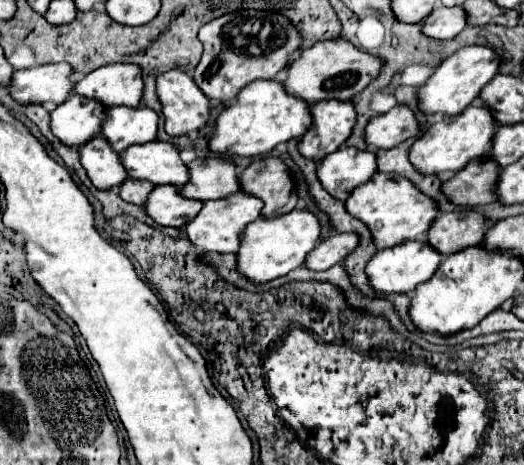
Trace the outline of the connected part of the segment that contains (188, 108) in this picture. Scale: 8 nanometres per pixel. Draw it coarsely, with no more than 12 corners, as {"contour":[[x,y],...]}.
{"contour":[[184,70],[158,76],[166,132],[210,120],[210,98]]}

